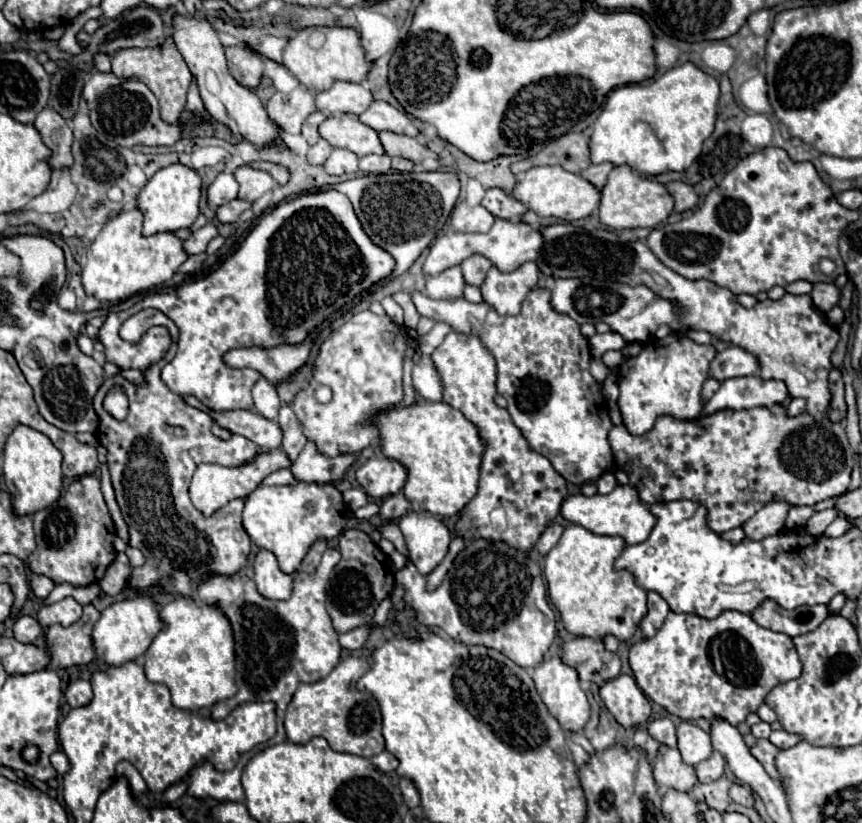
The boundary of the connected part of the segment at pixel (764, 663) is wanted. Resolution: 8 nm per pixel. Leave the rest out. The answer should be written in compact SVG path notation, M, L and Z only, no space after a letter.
M671 611L655 637L631 645L629 665L643 693L649 695L649 699L653 699L657 705L665 707L669 713L685 721L717 717L731 725L739 725L747 719L749 713L757 713L773 687L797 679L803 671L791 637L763 629L753 621L751 615L739 611L725 611L717 619L701 619L697 615Z

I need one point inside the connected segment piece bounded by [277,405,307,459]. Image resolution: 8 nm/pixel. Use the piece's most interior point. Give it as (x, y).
(293, 439)

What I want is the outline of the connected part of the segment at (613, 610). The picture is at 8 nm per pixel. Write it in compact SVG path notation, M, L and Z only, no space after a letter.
M567 525L559 543L545 555L545 577L549 583L549 597L553 605L559 609L563 625L569 633L581 635L581 637L595 637L603 639L605 635L615 635L619 641L629 639L635 633L635 627L643 619L643 613L647 611L647 591L635 583L635 577L627 569L617 569L615 561L625 549L623 537L607 537L607 535L595 535L587 531L581 525Z

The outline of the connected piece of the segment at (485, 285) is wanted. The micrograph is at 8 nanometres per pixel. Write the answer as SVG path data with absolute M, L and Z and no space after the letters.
M529 261L517 267L511 273L503 273L497 267L487 271L485 281L481 283L483 301L493 305L499 315L515 315L521 311L525 295L537 285L539 267Z

